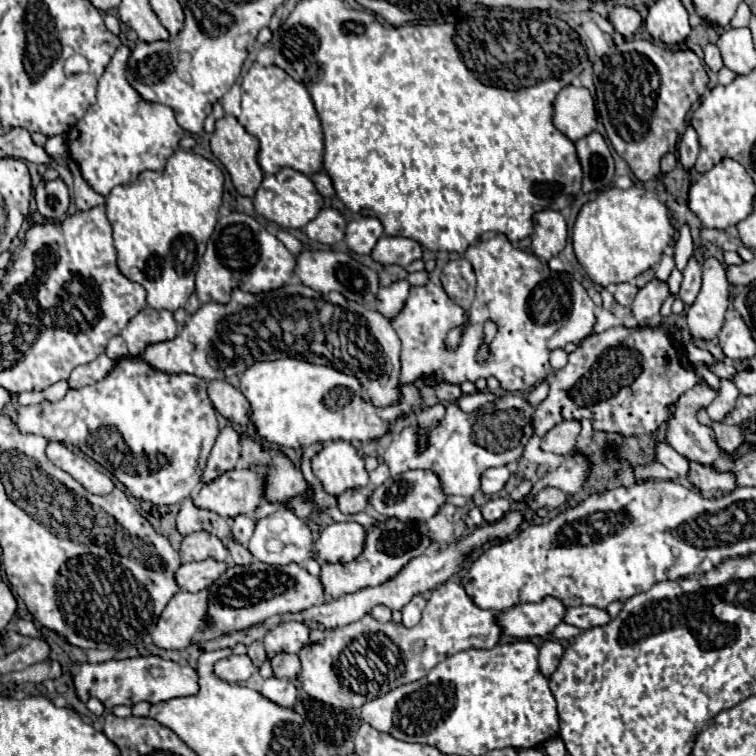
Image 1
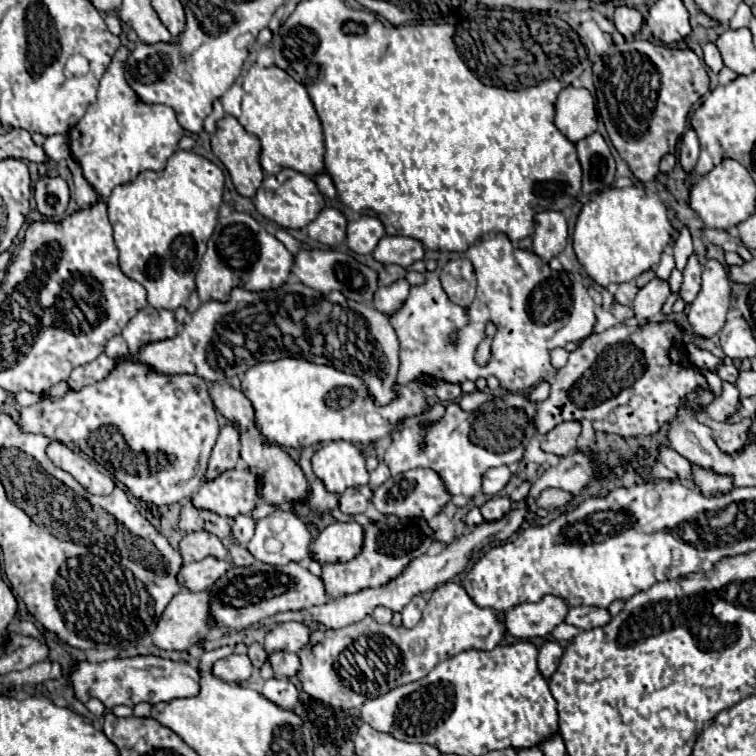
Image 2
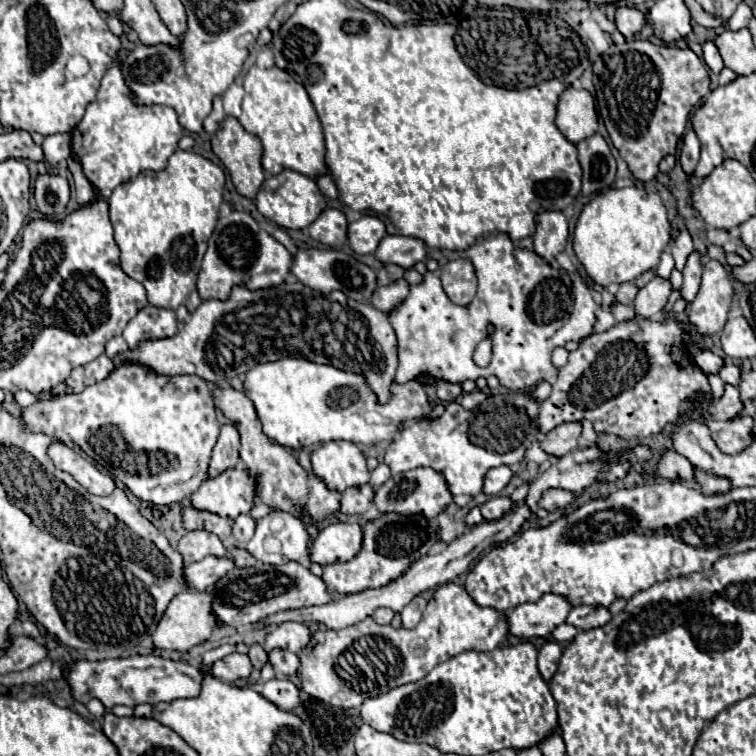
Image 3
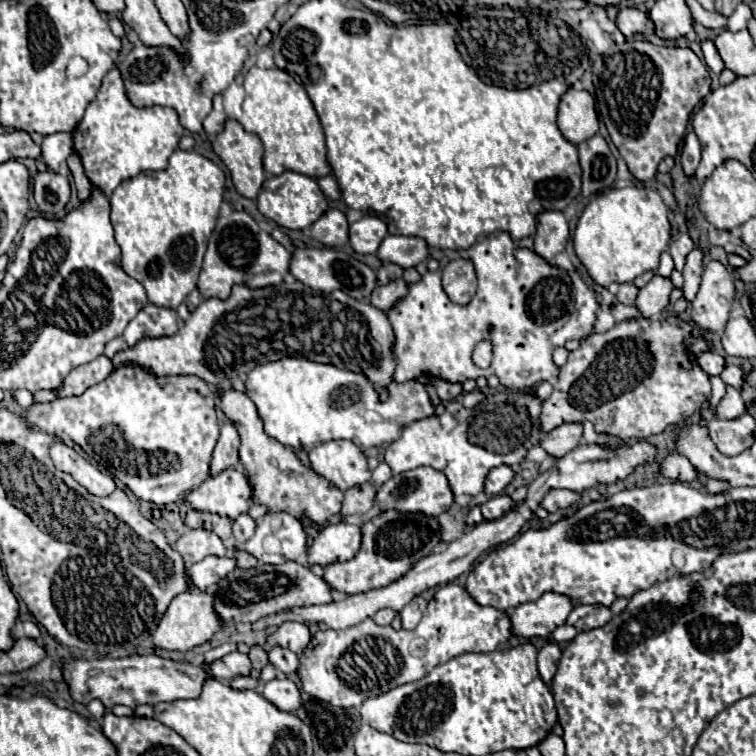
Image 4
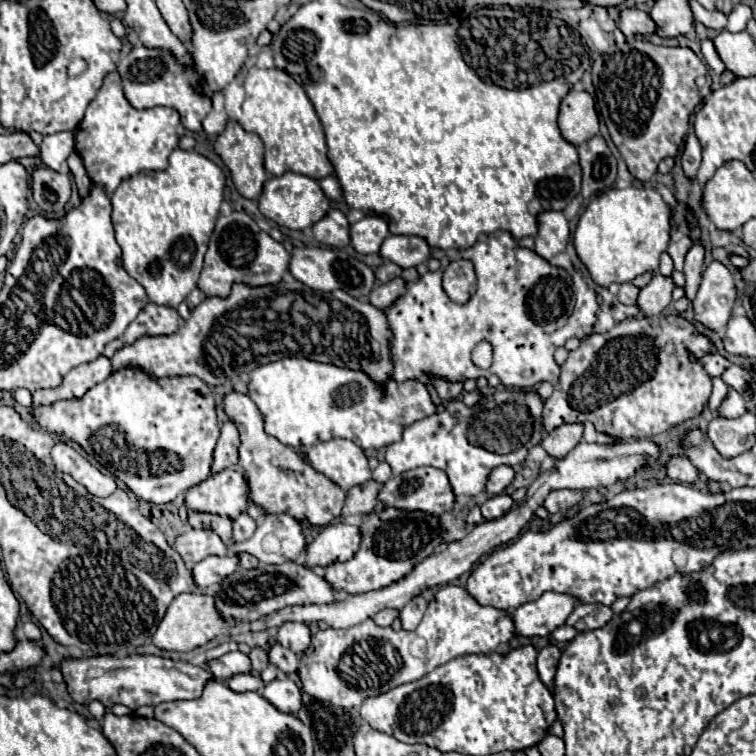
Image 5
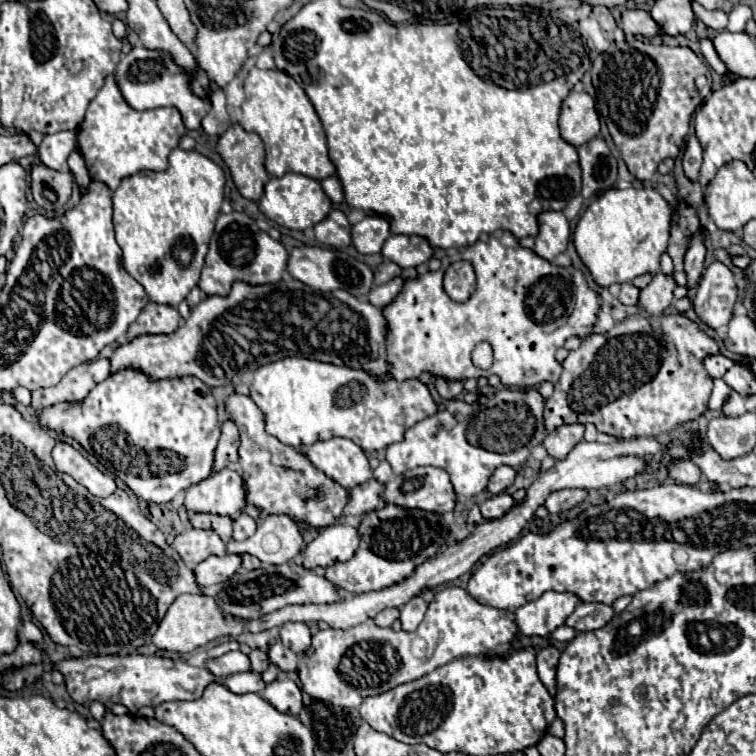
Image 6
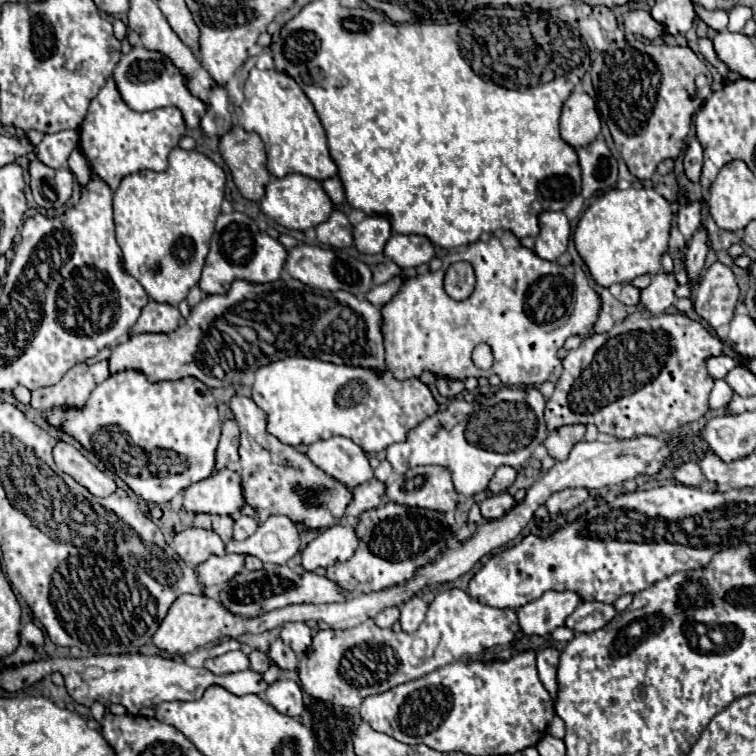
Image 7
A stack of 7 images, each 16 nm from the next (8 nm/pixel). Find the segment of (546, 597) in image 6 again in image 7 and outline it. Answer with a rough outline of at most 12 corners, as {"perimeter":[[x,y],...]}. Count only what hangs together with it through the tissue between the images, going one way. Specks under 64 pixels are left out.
{"perimeter":[[544,592],[516,610],[526,636],[548,636],[578,606],[574,592]]}

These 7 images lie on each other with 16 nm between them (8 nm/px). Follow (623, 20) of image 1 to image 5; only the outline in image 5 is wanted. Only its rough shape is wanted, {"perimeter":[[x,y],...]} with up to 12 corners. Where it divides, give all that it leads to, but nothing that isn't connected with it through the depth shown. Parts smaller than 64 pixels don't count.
{"perimeter":[[624,8],[618,28],[628,34],[654,34],[656,24],[638,8]]}

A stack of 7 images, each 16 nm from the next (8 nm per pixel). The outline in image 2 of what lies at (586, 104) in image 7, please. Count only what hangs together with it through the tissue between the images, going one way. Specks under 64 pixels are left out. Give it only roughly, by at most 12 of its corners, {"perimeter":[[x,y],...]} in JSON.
{"perimeter":[[562,88],[556,128],[572,142],[598,126],[586,88]]}

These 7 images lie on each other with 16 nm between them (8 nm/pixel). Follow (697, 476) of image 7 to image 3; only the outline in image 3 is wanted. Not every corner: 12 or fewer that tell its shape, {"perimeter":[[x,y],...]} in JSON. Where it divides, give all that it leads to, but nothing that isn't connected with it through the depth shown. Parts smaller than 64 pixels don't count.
{"perimeter":[[664,450],[654,476],[682,482],[694,480],[684,456]]}

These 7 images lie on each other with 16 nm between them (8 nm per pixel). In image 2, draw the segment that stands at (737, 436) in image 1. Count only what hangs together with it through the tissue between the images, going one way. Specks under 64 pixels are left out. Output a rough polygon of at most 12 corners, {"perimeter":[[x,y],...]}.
{"perimeter":[[710,422],[712,438],[726,454],[748,446],[748,424]]}

